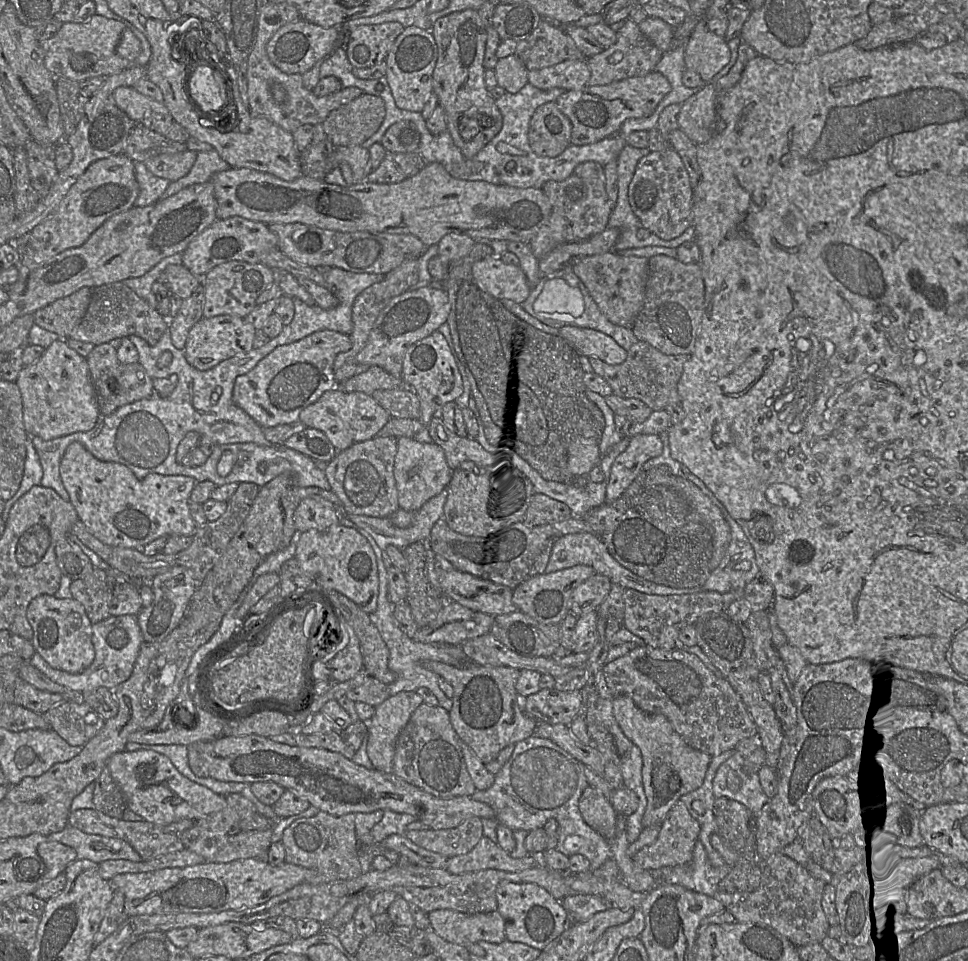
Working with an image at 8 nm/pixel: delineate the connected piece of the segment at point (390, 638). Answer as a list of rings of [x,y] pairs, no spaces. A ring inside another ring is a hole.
[[[357,527],[358,532],[363,535],[372,547],[377,563],[378,574],[378,595],[377,607],[374,612],[369,614],[370,621],[378,630],[383,642],[389,650],[389,669],[396,674],[396,679],[388,685],[389,695],[395,695],[401,691],[416,691],[420,687],[425,687],[437,698],[439,706],[448,712],[452,708],[452,698],[447,697],[438,686],[438,675],[423,667],[423,662],[438,661],[455,667],[461,667],[472,663],[467,660],[460,646],[434,647],[431,644],[424,644],[407,637],[397,626],[393,617],[393,605],[387,592],[387,570],[383,563],[383,551],[376,544],[374,539],[363,529]]]

